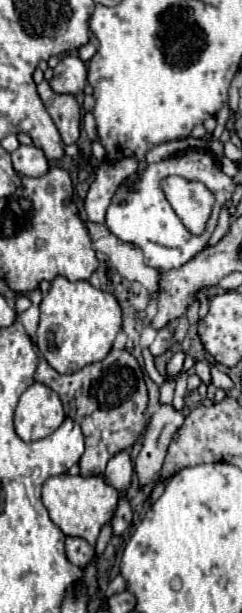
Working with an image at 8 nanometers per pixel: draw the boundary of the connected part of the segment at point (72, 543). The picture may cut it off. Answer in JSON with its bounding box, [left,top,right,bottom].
[65,536,97,568]

